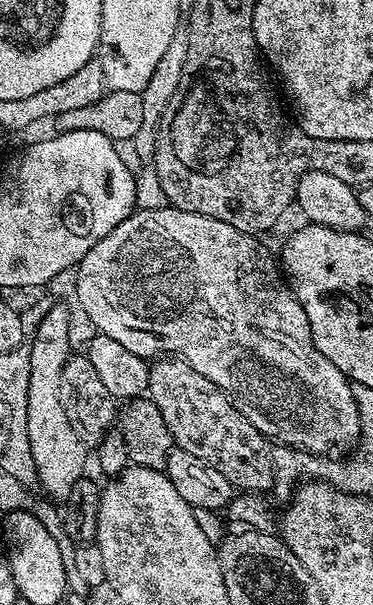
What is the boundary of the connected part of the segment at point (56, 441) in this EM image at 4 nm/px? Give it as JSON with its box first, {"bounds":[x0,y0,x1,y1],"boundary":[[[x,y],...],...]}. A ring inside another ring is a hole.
{"bounds":[25,305,88,501],"boundary":[[[56,305],[48,313],[45,318],[35,328],[33,341],[30,342],[31,348],[31,369],[32,377],[29,379],[28,403],[25,416],[27,423],[27,441],[30,444],[29,452],[38,463],[38,482],[43,482],[43,487],[52,495],[53,498],[59,501],[66,501],[70,495],[70,490],[73,489],[74,483],[79,480],[80,472],[83,470],[83,462],[87,459],[88,448],[83,445],[74,445],[75,447],[67,447],[67,443],[74,444],[76,442],[75,434],[69,430],[67,426],[67,418],[65,417],[65,408],[63,407],[63,375],[64,365],[71,356],[71,323],[69,321],[68,311],[62,305]]]}

